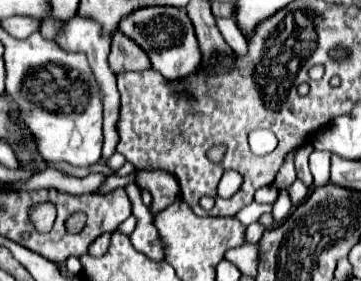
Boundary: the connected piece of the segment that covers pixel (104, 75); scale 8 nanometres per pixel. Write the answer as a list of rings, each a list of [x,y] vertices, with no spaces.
[[[73,17],[55,37],[55,43],[69,51],[69,53],[85,53],[89,67],[99,83],[99,91],[101,91],[101,101],[103,101],[103,159],[107,159],[109,155],[115,153],[115,147],[119,143],[119,133],[117,133],[117,121],[119,121],[119,91],[115,85],[115,75],[111,73],[109,65],[107,65],[107,55],[109,55],[109,45],[111,45],[111,37],[103,37],[99,33],[99,25],[95,25],[95,21],[83,21],[81,17]]]

